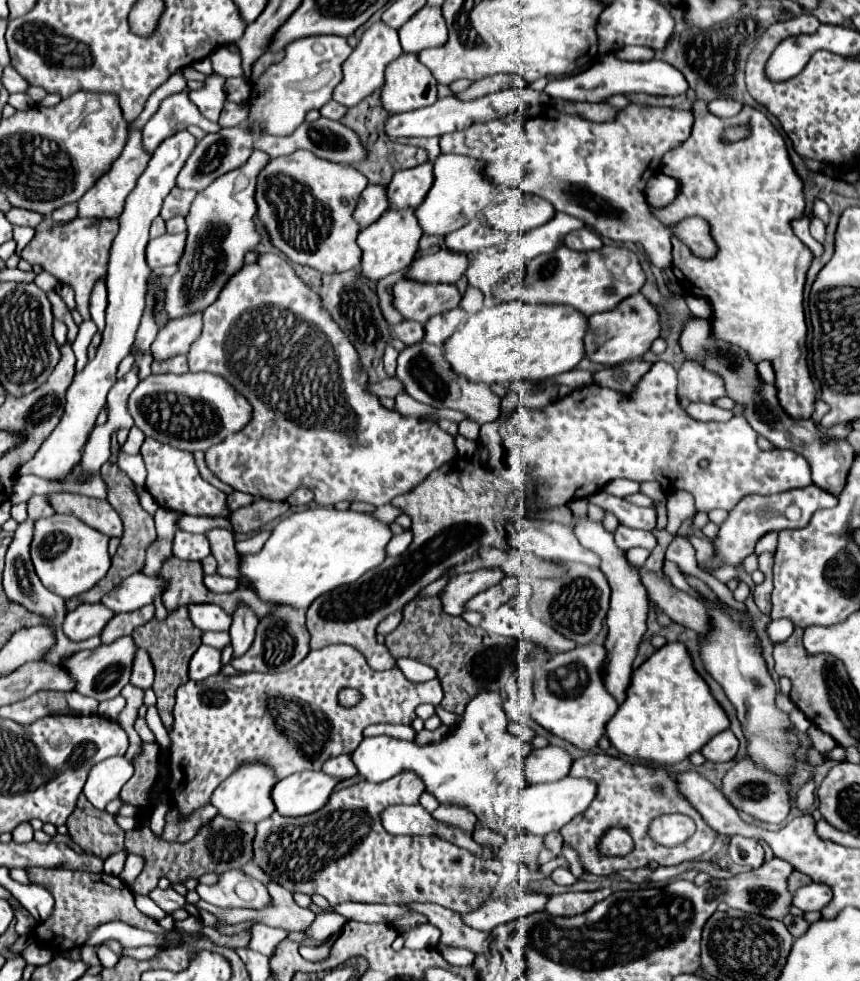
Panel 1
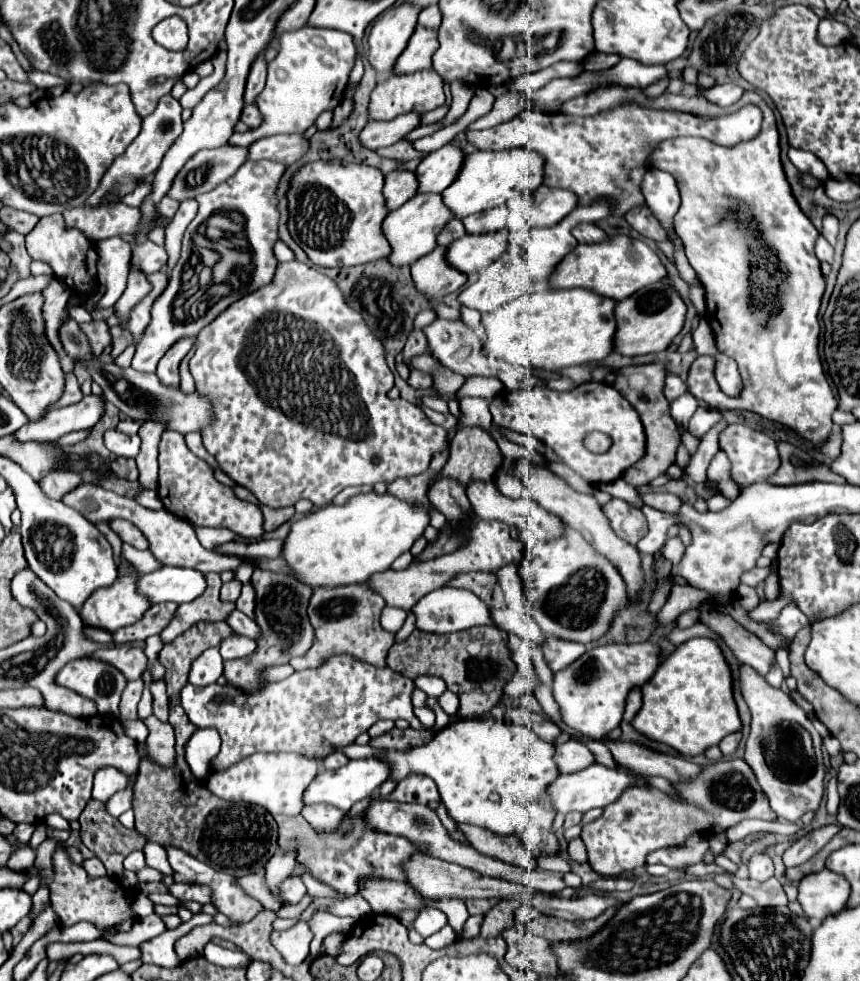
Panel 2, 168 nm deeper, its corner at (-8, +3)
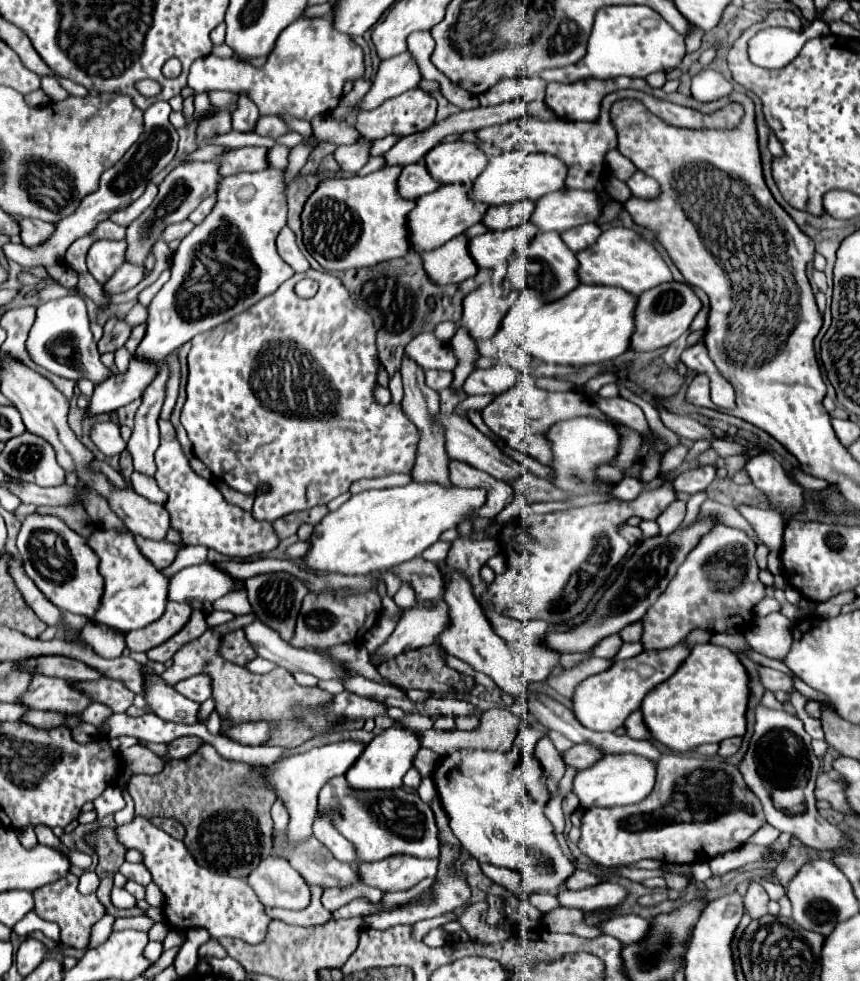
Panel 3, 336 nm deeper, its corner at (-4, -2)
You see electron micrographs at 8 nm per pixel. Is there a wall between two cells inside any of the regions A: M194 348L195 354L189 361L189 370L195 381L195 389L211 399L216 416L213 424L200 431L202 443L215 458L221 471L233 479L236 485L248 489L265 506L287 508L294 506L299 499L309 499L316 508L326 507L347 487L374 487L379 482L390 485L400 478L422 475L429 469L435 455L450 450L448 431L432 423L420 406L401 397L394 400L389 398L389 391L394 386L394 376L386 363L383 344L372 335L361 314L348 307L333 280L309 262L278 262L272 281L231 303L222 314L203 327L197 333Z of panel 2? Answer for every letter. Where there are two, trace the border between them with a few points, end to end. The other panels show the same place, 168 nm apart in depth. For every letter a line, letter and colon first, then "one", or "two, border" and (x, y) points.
A: one

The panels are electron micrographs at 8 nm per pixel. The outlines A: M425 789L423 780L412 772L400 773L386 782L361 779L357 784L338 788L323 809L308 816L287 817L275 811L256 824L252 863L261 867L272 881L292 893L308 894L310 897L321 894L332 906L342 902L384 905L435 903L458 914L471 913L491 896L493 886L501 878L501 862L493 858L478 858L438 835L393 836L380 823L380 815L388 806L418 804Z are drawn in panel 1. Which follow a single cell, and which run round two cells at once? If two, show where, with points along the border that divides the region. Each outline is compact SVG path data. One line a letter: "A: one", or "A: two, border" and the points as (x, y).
A: one

